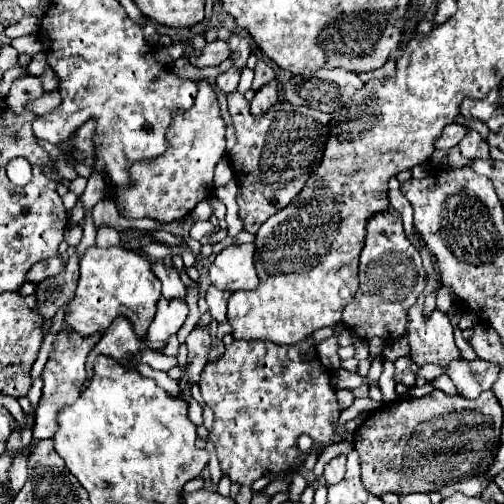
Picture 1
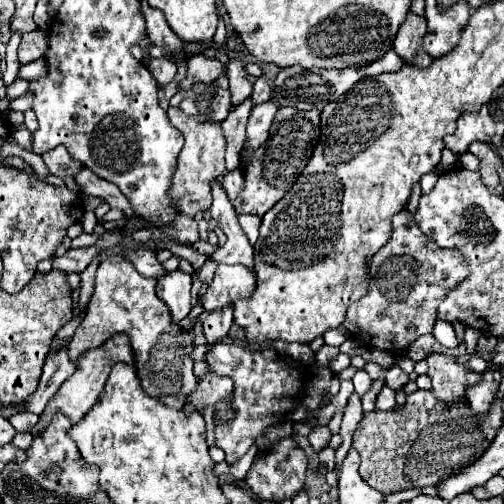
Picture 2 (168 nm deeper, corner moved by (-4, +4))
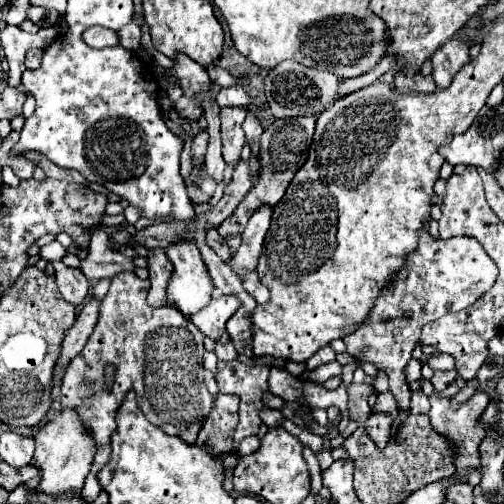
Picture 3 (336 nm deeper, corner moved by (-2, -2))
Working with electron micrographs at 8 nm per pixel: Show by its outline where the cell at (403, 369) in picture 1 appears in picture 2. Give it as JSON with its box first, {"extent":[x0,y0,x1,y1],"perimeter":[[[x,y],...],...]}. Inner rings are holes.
{"extent":[385,366,409,390],"perimeter":[[[393,366],[389,372],[387,372],[387,378],[385,378],[385,384],[391,388],[391,390],[401,390],[405,384],[409,382],[409,376],[401,370],[401,368],[397,368],[397,366]]]}

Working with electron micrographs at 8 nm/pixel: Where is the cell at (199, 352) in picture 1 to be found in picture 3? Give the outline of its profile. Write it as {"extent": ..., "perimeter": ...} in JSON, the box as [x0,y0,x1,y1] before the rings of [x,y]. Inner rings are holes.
{"extent":[197,394,239,456],"perimeter":[[[217,394],[213,400],[211,412],[207,414],[207,418],[199,430],[197,444],[209,444],[209,448],[215,456],[231,452],[233,430],[237,428],[237,422],[239,422],[237,410],[239,410],[237,396]]]}

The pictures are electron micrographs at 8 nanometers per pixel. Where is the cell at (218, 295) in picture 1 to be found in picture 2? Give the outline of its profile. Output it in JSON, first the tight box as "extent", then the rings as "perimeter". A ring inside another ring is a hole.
{"extent":[203,306,233,344],"perimeter":[[[233,306],[217,310],[215,314],[209,314],[207,320],[203,320],[203,334],[207,336],[207,342],[217,344],[223,338],[227,338],[231,324],[233,324]]]}

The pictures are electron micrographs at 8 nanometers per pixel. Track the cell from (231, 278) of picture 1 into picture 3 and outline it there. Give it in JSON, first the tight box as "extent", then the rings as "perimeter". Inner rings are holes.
{"extent":[191,294,241,340],"perimeter":[[[223,294],[219,298],[213,298],[205,308],[201,308],[199,312],[195,312],[191,316],[191,322],[209,338],[217,340],[223,332],[225,332],[225,322],[239,310],[241,300],[231,296],[231,294]]]}

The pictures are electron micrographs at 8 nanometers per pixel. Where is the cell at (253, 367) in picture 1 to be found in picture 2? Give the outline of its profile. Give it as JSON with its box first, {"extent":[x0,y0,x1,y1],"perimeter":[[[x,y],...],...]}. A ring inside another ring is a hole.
{"extent":[207,344,305,464],"perimeter":[[[215,344],[209,354],[207,362],[215,374],[225,374],[235,384],[235,398],[233,408],[237,416],[227,424],[215,426],[217,446],[225,452],[225,460],[229,464],[235,464],[255,442],[257,436],[263,434],[263,430],[275,422],[281,422],[285,414],[295,406],[297,396],[305,384],[303,370],[289,370],[297,366],[295,360],[291,360],[285,354],[277,354],[275,350],[245,350],[239,344]]]}

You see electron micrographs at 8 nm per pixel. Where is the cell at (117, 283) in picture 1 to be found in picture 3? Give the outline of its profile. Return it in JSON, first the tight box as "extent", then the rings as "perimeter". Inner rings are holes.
{"extent":[61,272,213,502],"perimeter":[[[123,272],[111,280],[111,288],[99,306],[95,330],[63,376],[61,408],[77,406],[93,422],[97,458],[83,486],[89,502],[101,492],[97,472],[109,460],[109,434],[115,430],[115,412],[129,390],[135,390],[137,404],[149,422],[161,426],[167,434],[185,438],[185,442],[195,442],[201,422],[213,404],[213,396],[203,384],[203,334],[177,308],[151,308],[147,304],[147,290],[149,280],[137,278],[133,272]],[[105,364],[115,364],[119,370],[119,380],[115,380],[111,390],[107,390],[103,380]]]}

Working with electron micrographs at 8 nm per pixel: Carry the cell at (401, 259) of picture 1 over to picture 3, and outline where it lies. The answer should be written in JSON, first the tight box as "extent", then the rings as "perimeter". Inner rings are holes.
{"extent":[343,230,495,408],"perimeter":[[[419,230],[419,246],[407,254],[405,264],[401,270],[397,270],[393,282],[383,286],[367,320],[361,322],[353,334],[343,338],[347,352],[355,360],[371,362],[385,370],[389,376],[389,390],[393,390],[399,408],[409,408],[411,390],[403,368],[411,360],[413,348],[419,344],[421,328],[449,312],[471,306],[495,284],[495,278],[495,262],[473,238],[449,238],[445,242],[433,238],[427,230]]]}

